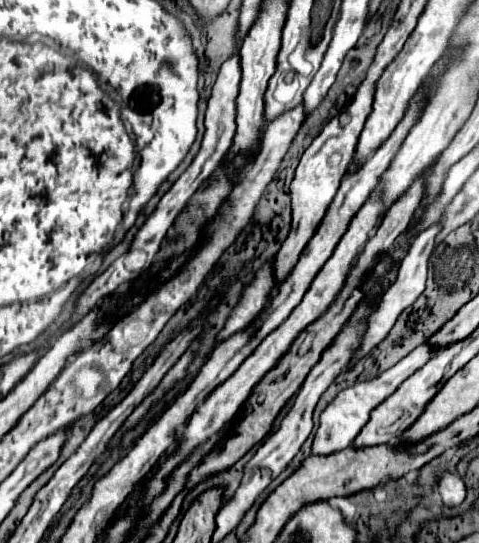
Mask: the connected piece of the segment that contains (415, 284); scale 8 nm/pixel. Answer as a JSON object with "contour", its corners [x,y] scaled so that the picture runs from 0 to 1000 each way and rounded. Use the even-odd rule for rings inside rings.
{"contour":[[[923,409],[914,413],[902,413],[889,427],[881,427],[856,453],[856,460],[848,464],[843,479],[835,483],[835,494],[831,494],[831,516],[806,534],[806,541],[797,545],[797,556],[789,564],[789,571],[768,586],[768,604],[764,604],[764,619],[756,626],[756,641],[747,645],[747,656],[739,656],[735,667],[752,663],[756,656],[764,656],[789,630],[797,630],[806,622],[806,615],[814,611],[814,604],[823,600],[827,586],[835,582],[835,575],[843,567],[852,567],[881,538],[885,538],[885,519],[889,519],[889,494],[894,494],[894,475],[910,453],[910,435],[914,427],[923,427]]]}

